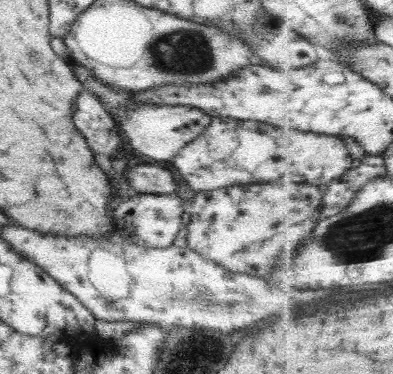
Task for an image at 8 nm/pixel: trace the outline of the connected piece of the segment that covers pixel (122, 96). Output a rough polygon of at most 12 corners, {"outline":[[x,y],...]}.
{"outline":[[76,79],[102,101],[131,153],[171,161],[211,119],[186,105],[136,104],[134,92]]}

